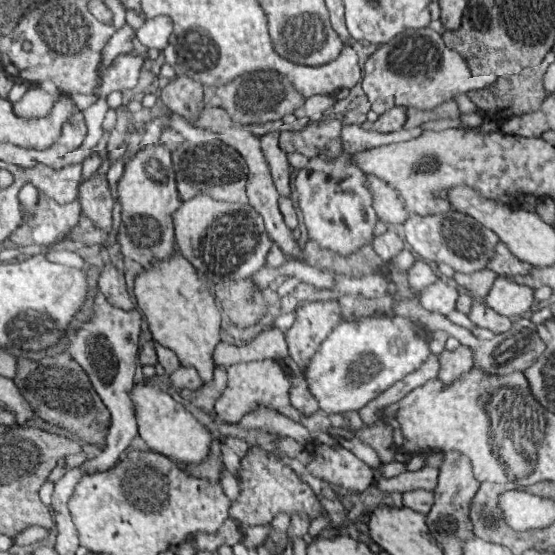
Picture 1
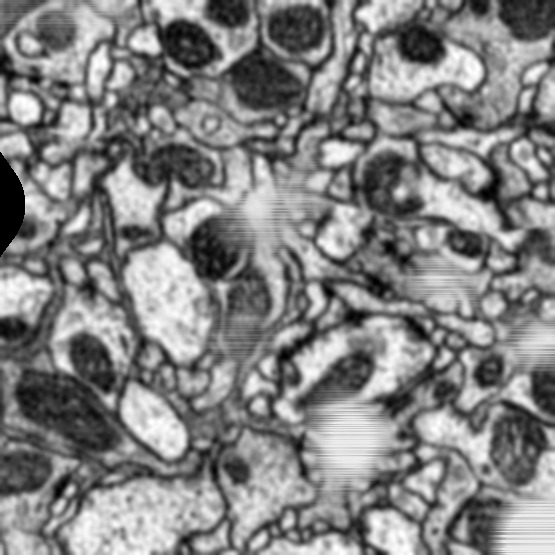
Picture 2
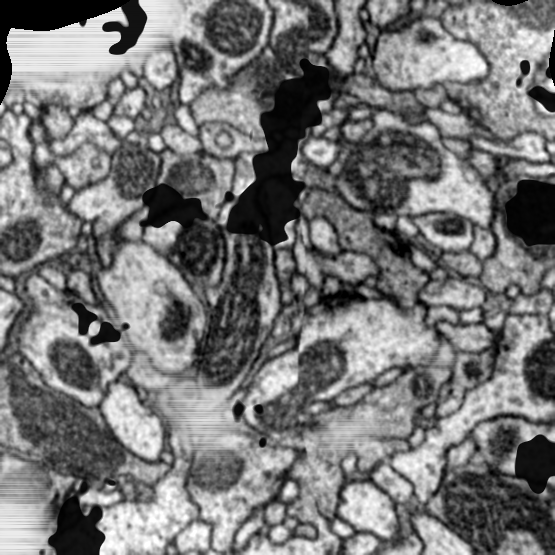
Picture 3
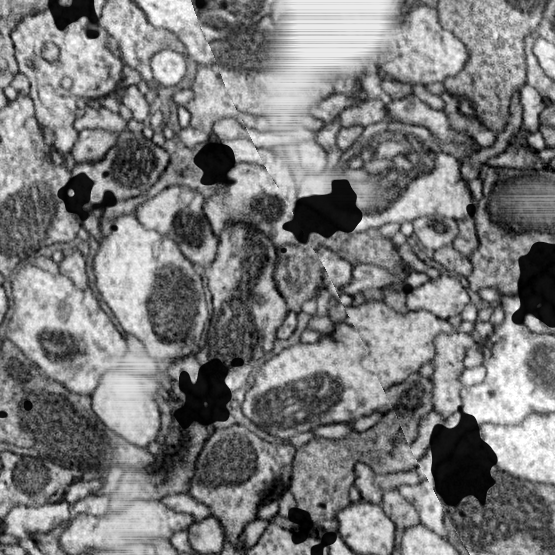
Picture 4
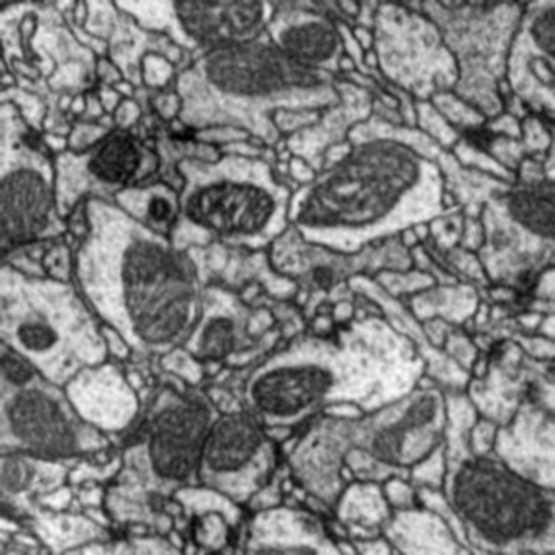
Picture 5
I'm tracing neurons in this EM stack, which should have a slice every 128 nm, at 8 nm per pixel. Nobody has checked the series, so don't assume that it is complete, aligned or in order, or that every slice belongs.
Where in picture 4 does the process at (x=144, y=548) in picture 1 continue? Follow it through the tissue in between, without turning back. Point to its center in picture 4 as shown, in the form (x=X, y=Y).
(x=152, y=520)

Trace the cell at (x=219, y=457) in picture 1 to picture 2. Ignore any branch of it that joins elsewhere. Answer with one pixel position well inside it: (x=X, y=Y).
(x=38, y=400)

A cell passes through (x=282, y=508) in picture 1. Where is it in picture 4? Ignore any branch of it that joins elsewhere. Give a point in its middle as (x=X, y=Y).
(x=236, y=473)

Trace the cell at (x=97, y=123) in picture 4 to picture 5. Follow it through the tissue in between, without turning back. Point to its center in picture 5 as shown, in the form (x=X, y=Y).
(x=94, y=111)

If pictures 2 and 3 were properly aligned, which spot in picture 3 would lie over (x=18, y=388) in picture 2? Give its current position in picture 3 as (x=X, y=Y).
(x=11, y=401)

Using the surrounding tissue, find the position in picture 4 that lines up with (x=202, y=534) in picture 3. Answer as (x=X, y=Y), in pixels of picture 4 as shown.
(x=215, y=535)

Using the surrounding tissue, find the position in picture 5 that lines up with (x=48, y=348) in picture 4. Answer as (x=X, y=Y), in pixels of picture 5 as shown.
(x=34, y=343)

